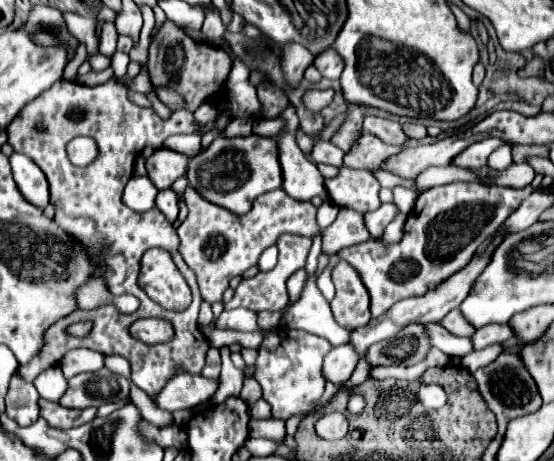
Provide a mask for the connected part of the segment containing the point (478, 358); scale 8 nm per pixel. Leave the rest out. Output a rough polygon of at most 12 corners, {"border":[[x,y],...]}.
{"border":[[490,345],[462,357],[470,371],[492,363],[502,345]]}

